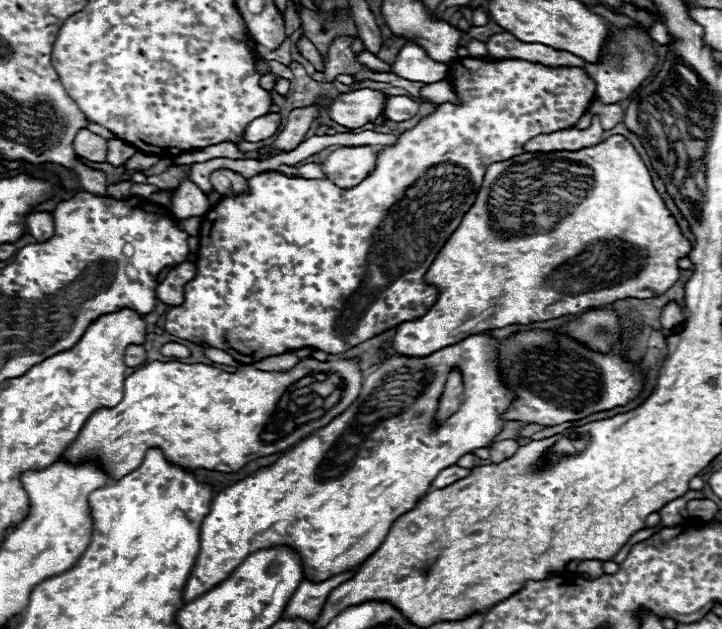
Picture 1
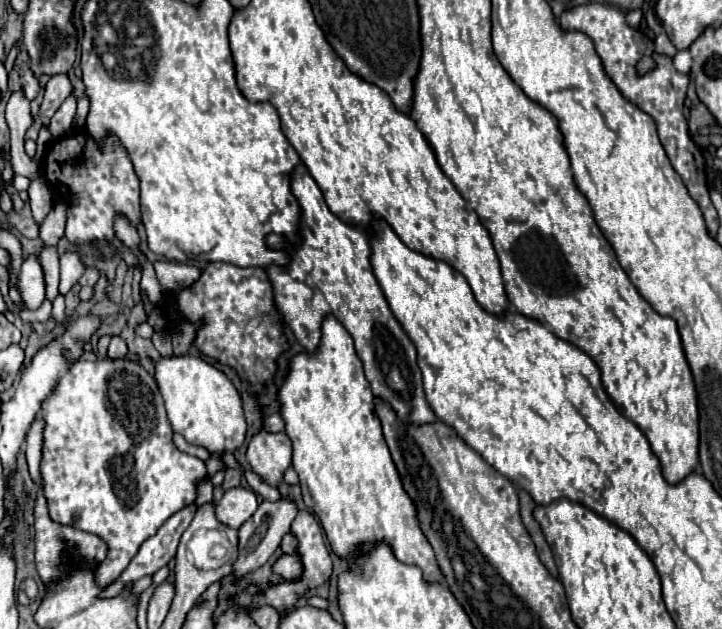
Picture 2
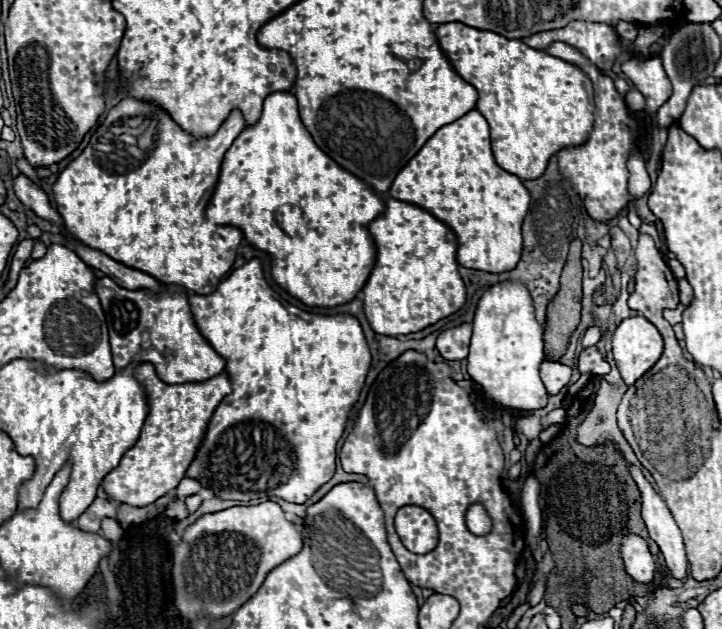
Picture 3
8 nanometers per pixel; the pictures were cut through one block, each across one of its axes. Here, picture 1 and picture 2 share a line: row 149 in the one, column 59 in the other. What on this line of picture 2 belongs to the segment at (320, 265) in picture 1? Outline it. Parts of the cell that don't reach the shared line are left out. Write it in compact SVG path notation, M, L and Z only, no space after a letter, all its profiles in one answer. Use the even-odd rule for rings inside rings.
M128 358L74 362L42 402L42 416L46 426L40 472L50 518L58 524L96 534L106 542L106 560L94 570L96 584L104 587L120 576L144 540L154 536L174 512L194 502L196 482L206 476L206 466L200 458L184 454L172 444L172 426L156 380L138 362Z

